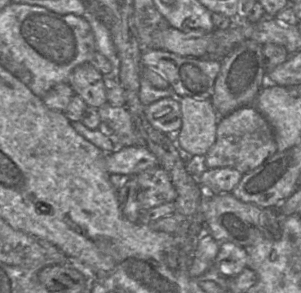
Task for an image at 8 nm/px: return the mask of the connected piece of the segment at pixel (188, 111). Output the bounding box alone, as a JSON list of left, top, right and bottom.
[174,97,219,160]

